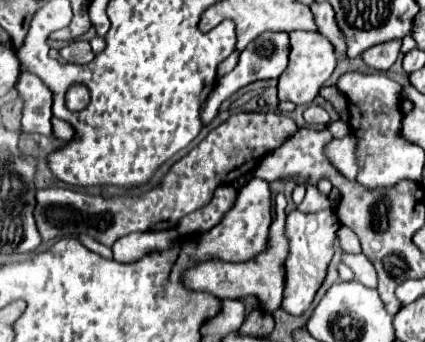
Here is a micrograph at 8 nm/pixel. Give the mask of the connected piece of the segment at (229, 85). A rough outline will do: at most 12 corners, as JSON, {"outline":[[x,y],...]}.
{"outline":[[262,32],[222,76],[200,110],[202,122],[238,88],[278,78],[288,66],[288,34]]}

